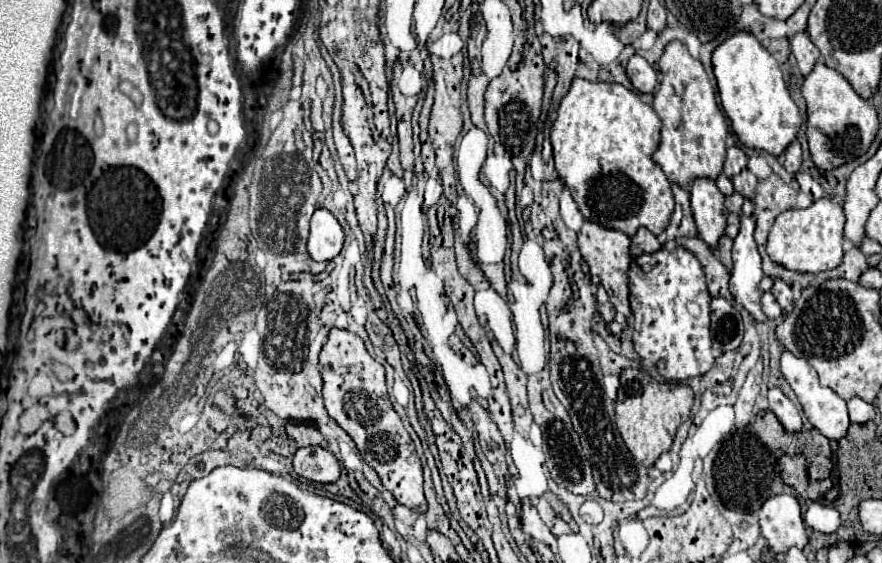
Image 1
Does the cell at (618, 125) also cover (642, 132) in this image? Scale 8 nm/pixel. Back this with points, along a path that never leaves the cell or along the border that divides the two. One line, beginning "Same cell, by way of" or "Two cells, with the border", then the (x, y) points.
Same cell, by way of (630, 136)

